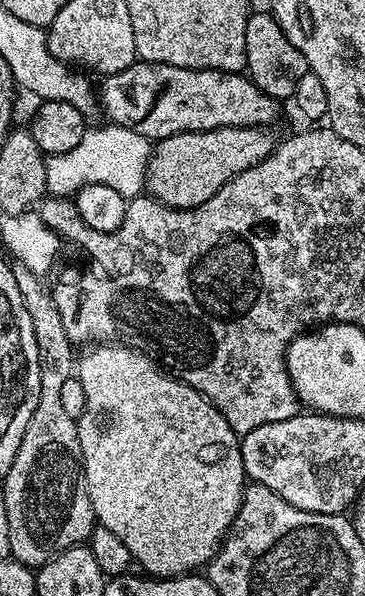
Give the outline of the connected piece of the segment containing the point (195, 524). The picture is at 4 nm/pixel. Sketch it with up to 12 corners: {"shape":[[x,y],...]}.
{"shape":[[95,345],[79,454],[148,576],[211,562],[243,504],[229,421]]}

